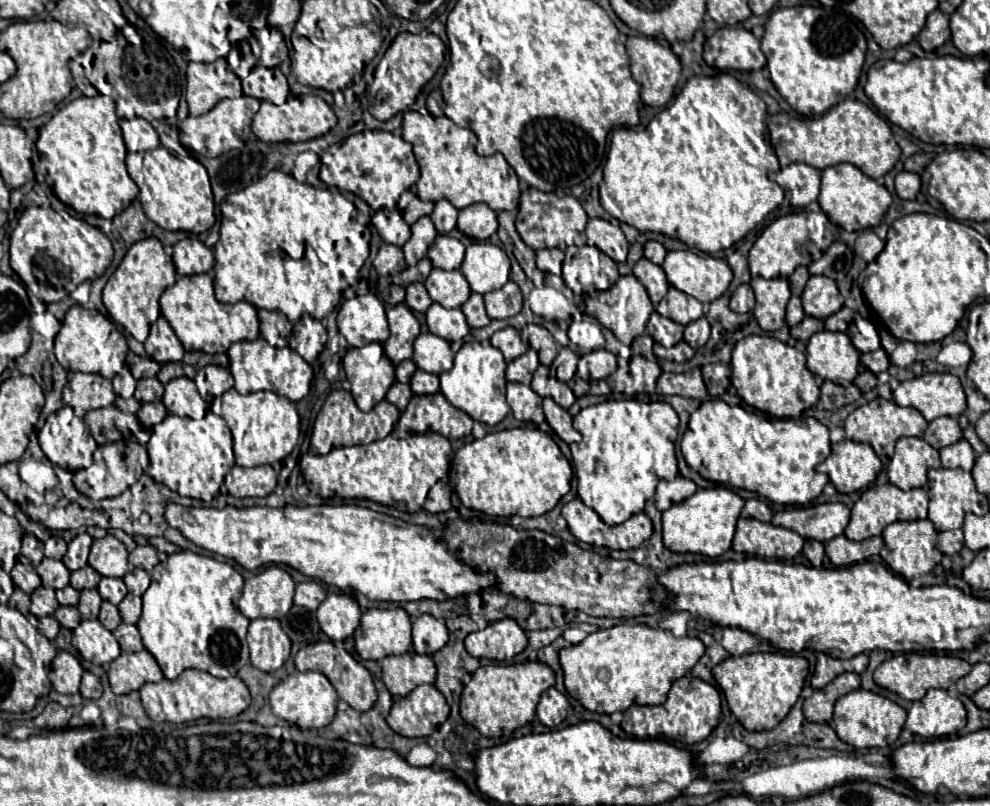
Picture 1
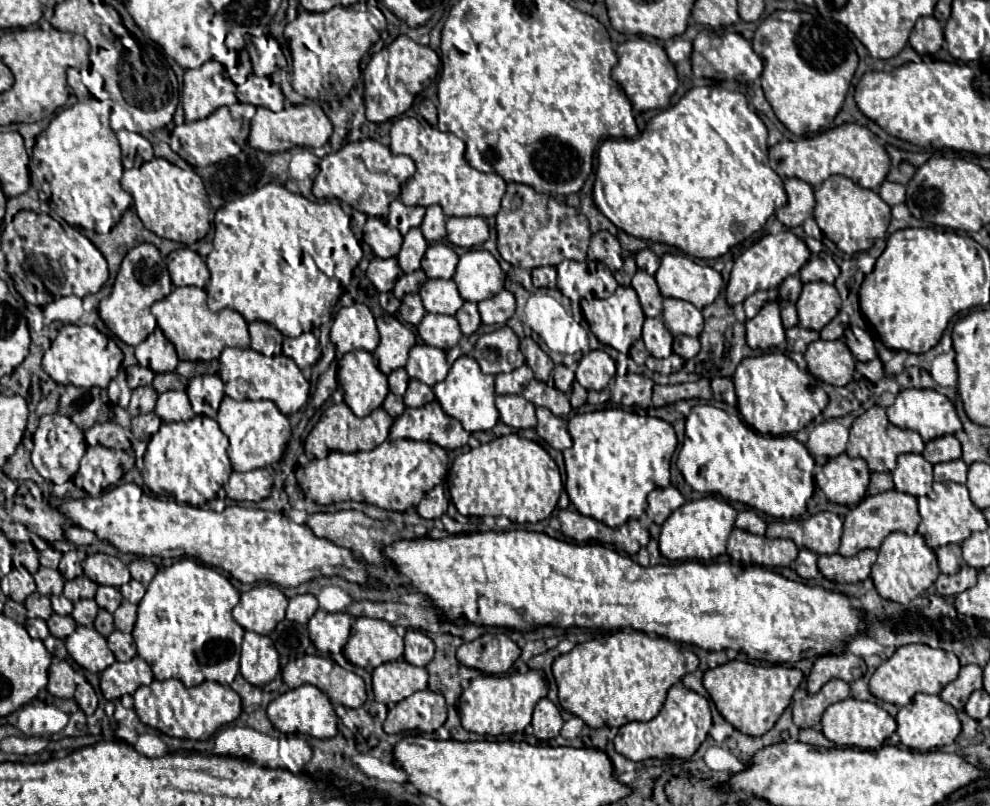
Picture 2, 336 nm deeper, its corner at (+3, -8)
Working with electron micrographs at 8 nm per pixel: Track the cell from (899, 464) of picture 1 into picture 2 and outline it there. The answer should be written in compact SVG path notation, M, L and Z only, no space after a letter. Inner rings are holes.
M901 454L893 470L893 482L899 492L915 498L925 496L933 486L933 466L921 454Z

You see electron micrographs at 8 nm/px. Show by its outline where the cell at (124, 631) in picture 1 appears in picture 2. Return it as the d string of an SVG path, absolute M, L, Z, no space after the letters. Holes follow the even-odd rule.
M115 630L109 638L109 650L115 654L117 660L125 662L125 660L131 660L133 656L137 656L137 650L135 650L135 642L133 642L133 636L129 632L121 632L121 630Z

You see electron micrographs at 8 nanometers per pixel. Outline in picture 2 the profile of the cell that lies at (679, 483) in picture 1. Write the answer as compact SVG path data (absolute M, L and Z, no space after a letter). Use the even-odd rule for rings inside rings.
M667 486L667 488L655 488L651 494L649 494L649 508L647 508L647 516L655 522L655 524L663 524L669 514L673 510L677 510L679 506L685 504L685 498L683 494L675 488L675 486Z

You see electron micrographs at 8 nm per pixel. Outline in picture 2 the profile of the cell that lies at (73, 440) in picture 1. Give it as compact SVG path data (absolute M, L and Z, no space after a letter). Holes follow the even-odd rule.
M49 414L41 418L39 428L33 434L33 444L35 446L31 450L31 462L35 470L53 484L65 484L67 480L71 480L79 470L79 460L87 450L83 432L67 416L61 416L61 414Z

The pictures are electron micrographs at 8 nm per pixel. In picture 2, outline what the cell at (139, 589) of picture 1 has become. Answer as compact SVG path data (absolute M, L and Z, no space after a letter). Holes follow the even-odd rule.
M129 580L129 582L123 584L119 590L121 590L123 598L129 600L131 604L139 604L139 600L141 600L143 594L145 594L145 586L143 586L141 582L137 582L137 580Z

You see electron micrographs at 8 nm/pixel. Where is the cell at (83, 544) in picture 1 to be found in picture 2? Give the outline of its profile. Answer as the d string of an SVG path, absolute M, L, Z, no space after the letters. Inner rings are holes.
M71 550L63 554L58 568L65 580L71 580L71 578L83 574L85 556L87 556L87 554L81 552L81 550Z

